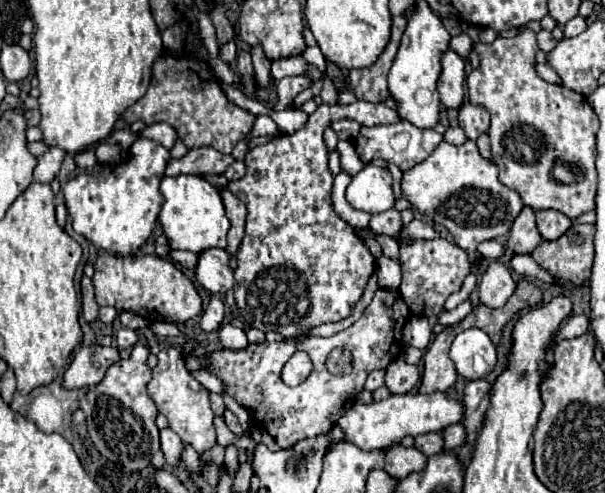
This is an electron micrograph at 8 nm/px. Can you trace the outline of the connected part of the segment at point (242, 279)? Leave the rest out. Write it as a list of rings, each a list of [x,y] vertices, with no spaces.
[[[323,104],[295,134],[279,134],[275,140],[249,150],[245,156],[247,174],[241,180],[227,184],[227,188],[247,206],[247,228],[237,252],[235,302],[245,322],[261,332],[279,332],[285,338],[295,338],[315,326],[347,318],[363,296],[367,280],[375,270],[375,258],[365,248],[363,240],[333,212],[333,204],[329,204],[333,174],[327,168],[329,152],[323,144],[323,130],[333,122],[333,114],[357,114],[357,120],[365,118],[365,126],[399,120],[397,112],[383,104]]]

